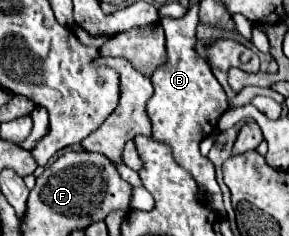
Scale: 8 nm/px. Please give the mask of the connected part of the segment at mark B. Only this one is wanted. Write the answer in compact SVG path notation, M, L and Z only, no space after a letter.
M164 18L162 28L166 32L166 52L168 60L156 68L151 76L154 94L146 104L148 118L152 122L152 138L164 144L170 144L172 156L176 164L180 164L186 172L190 172L198 186L202 186L210 194L210 208L222 218L226 218L226 210L222 204L222 192L214 176L214 164L204 158L198 150L198 144L216 130L220 116L228 108L226 92L212 74L210 66L194 52L196 40L196 24L188 24L186 18Z

